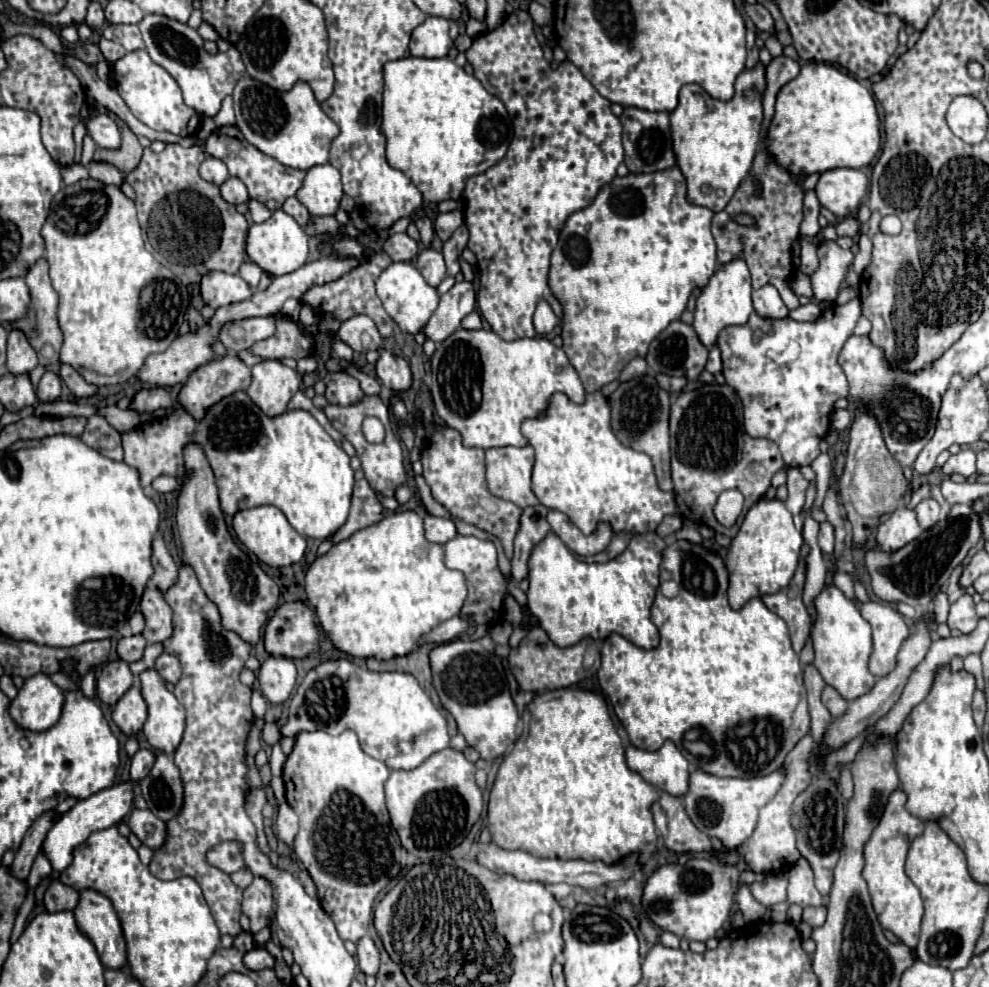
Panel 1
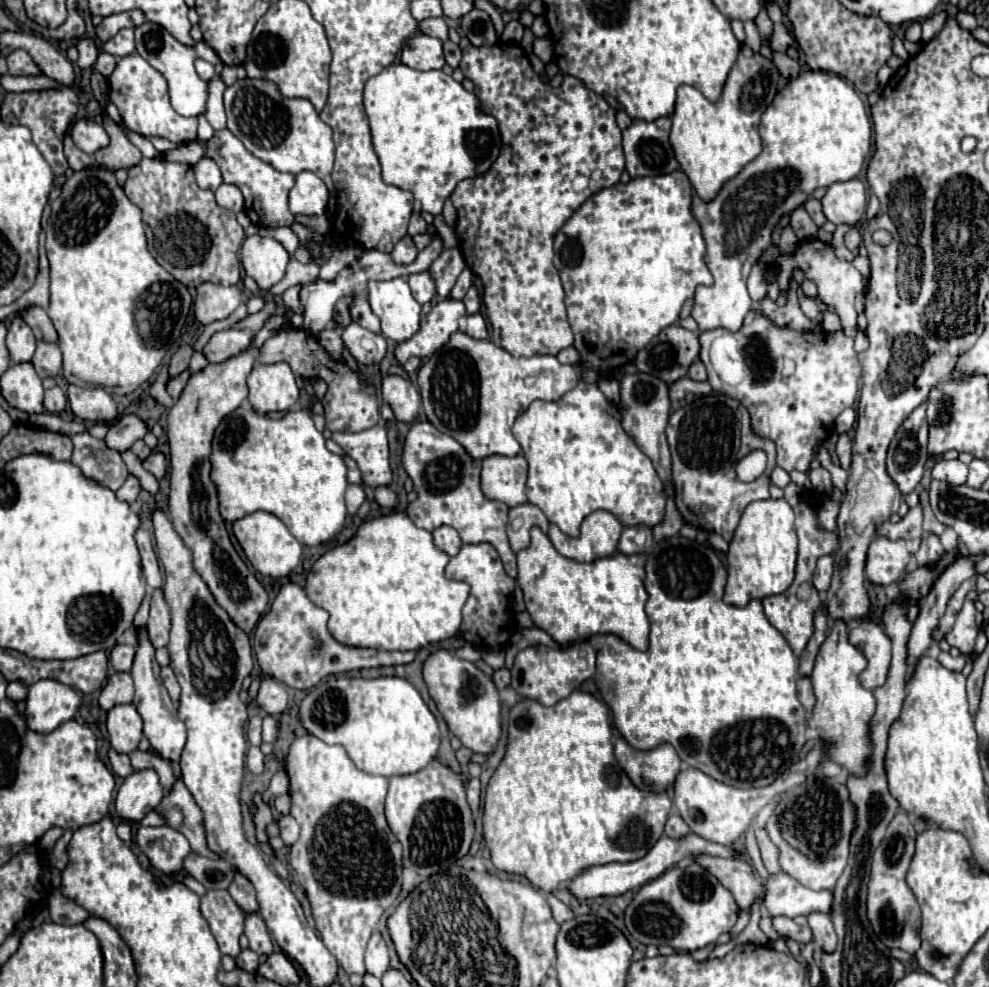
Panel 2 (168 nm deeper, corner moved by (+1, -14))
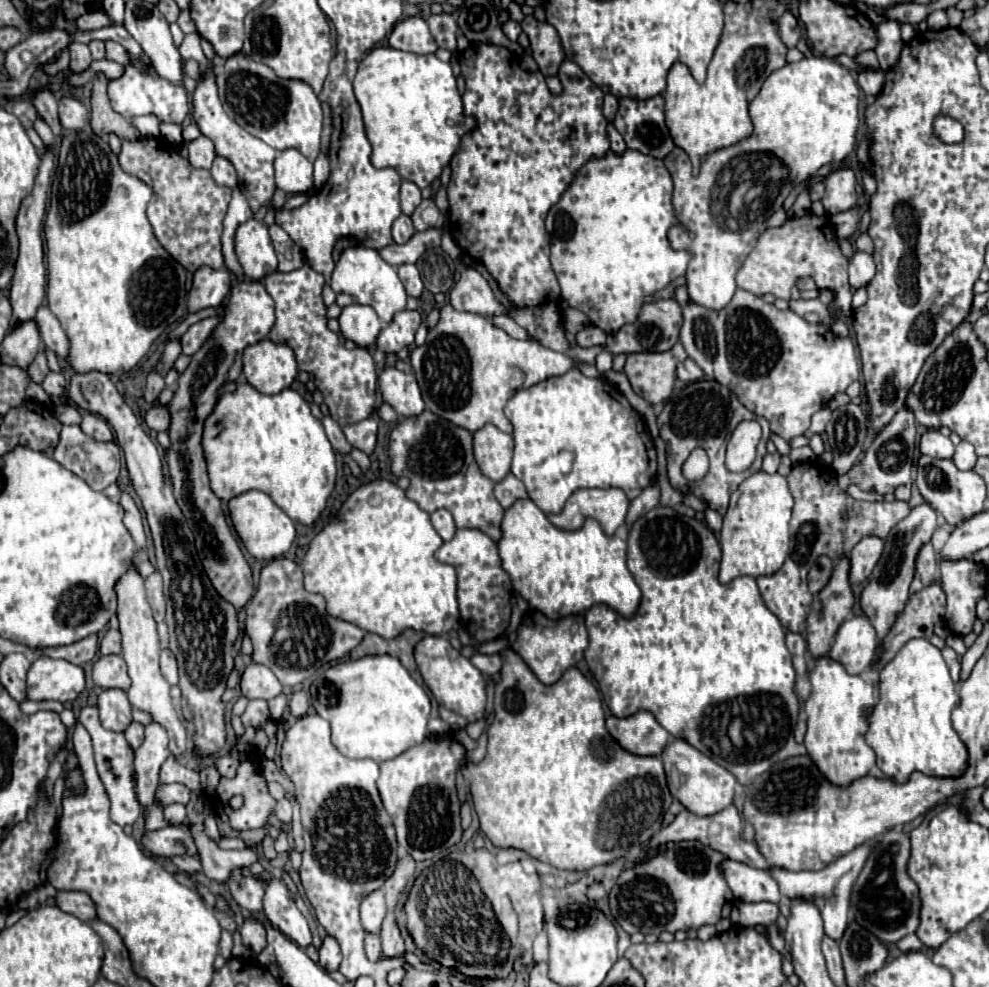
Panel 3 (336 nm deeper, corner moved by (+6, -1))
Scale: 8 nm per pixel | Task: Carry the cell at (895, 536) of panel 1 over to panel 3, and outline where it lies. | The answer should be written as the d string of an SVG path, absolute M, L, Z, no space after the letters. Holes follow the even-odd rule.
M863 537L849 553L851 571L849 579L851 583L861 583L869 579L869 573L881 559L881 549L885 547L885 541L881 537Z

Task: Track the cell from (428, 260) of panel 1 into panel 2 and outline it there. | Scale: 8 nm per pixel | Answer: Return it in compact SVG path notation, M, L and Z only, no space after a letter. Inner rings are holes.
M420 272L420 274L412 274L408 276L408 284L410 284L410 290L416 298L418 304L426 304L432 300L432 296L436 294L434 290L434 280L430 278L428 272Z

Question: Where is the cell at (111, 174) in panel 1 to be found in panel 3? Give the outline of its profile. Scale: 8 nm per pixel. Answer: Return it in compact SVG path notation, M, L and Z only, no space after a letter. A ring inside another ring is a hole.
M39 91L35 95L35 109L39 111L39 115L45 119L45 123L51 127L53 135L55 137L61 137L63 135L63 129L61 129L61 123L59 123L59 113L57 113L57 101L53 97L51 91Z

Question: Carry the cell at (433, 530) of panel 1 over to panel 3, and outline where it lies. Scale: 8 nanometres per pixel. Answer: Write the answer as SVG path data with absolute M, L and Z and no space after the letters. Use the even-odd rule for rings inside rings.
M437 509L437 511L431 515L431 523L433 523L435 531L443 537L443 541L451 541L451 539L453 539L457 527L455 527L453 517L451 517L451 513L449 513L447 509Z

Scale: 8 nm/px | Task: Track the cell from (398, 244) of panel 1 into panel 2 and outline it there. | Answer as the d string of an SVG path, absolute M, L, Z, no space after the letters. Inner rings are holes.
M404 236L404 238L394 246L394 250L392 250L390 256L392 256L392 260L398 262L398 264L410 264L410 262L414 262L416 254L418 254L418 250L416 250L416 246L414 246L414 242L412 242L412 236Z

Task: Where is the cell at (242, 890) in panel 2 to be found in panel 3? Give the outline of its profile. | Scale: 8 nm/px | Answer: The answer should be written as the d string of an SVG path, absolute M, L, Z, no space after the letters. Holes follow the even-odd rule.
M241 867L233 869L233 873L229 875L229 881L227 881L227 887L233 895L233 899L247 911L251 913L257 913L263 909L263 885L249 877L249 875L243 875Z

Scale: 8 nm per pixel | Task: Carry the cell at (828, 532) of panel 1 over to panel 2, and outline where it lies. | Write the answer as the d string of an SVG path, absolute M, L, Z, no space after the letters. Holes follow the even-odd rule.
M822 556L818 560L816 572L814 572L814 588L824 594L830 588L830 580L832 580L832 572L834 572L834 558L832 556Z

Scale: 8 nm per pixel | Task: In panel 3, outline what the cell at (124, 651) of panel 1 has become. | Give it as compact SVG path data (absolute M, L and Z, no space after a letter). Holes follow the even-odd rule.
M109 629L101 639L101 655L117 655L121 653L121 633L117 629Z

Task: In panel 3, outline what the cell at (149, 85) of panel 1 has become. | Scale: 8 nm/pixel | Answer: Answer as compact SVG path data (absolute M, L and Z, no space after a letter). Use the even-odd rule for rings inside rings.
M115 41L105 43L106 58L123 65L123 75L117 79L111 79L107 85L107 93L111 99L111 105L117 113L121 113L125 119L131 119L135 115L155 115L159 123L175 123L183 125L185 117L191 113L189 97L183 87L175 87L169 81L161 79L153 67L139 63L135 57L129 57L125 53L123 45L117 45Z

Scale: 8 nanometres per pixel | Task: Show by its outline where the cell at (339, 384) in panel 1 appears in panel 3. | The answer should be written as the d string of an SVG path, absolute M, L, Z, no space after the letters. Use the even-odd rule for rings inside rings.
M309 265L295 269L291 273L271 273L263 279L267 293L275 299L277 321L269 331L269 339L275 343L285 343L293 349L297 365L301 371L313 375L317 389L323 393L329 415L343 427L349 423L363 421L371 415L375 407L377 393L377 371L373 357L365 349L345 349L339 337L329 331L325 305L321 299L323 275L313 271Z

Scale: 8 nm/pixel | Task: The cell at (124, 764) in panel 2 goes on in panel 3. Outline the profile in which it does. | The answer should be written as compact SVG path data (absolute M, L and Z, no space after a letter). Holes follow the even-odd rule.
M83 707L79 713L79 723L89 731L89 735L93 739L93 753L95 753L97 771L99 771L99 777L101 777L101 781L109 793L109 799L111 799L111 819L121 827L133 825L141 813L141 805L137 801L135 785L133 785L133 749L129 747L123 733L103 729L103 725L99 723L97 707Z

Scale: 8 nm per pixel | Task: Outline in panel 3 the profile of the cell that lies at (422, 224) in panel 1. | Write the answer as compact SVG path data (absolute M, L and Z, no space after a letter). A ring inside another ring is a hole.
M403 181L401 183L401 209L405 215L411 215L421 203L421 189L411 183L411 181Z

